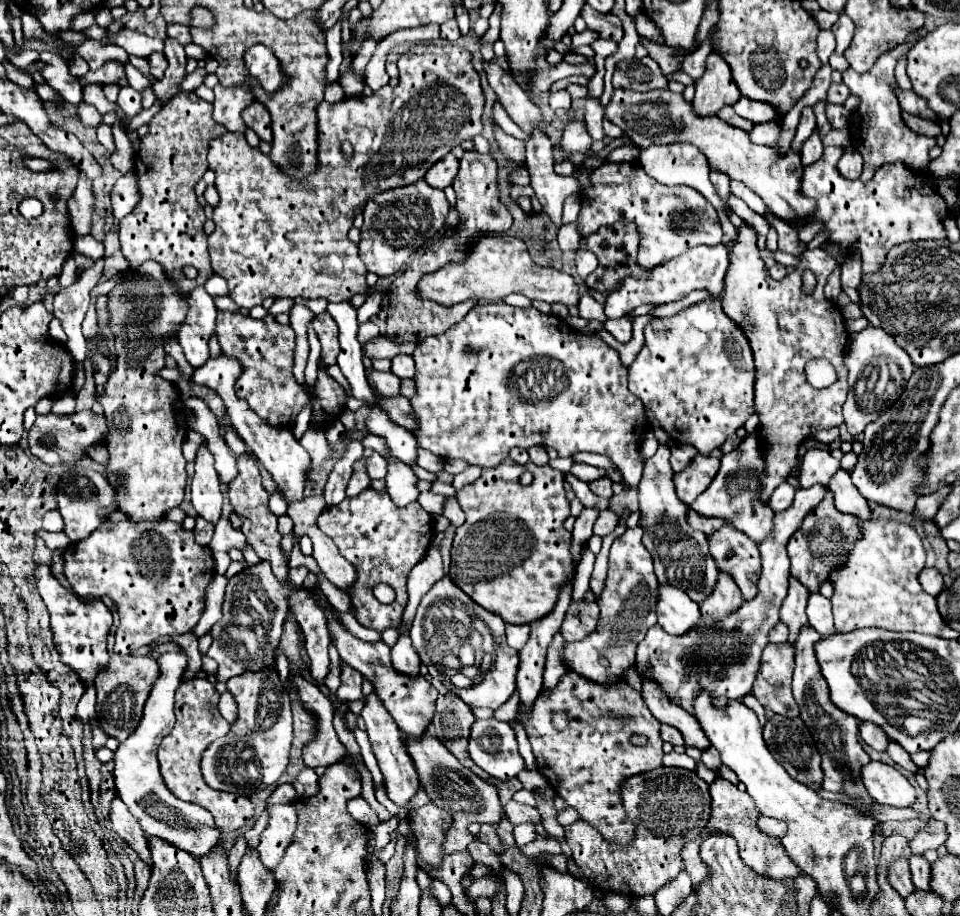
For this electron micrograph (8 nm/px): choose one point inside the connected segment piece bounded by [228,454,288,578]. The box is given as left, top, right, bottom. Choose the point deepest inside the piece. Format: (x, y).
(248, 496)

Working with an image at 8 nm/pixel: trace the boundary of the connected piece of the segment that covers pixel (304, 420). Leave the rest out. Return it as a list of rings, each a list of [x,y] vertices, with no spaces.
[[[308,402],[306,406],[301,410],[300,414],[296,418],[296,422],[292,427],[292,433],[297,440],[300,440],[303,434],[309,427],[311,418],[312,406],[311,402]]]

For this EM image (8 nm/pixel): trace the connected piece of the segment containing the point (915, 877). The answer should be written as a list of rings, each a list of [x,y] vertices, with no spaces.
[[[910,856],[910,872],[912,872],[912,882],[918,890],[930,890],[932,864],[924,856]]]

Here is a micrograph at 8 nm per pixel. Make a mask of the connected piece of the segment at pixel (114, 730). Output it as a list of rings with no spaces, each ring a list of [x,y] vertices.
[[[113,634],[107,636],[107,649],[110,654],[110,662],[104,670],[98,672],[98,678],[94,680],[94,686],[98,690],[98,702],[96,702],[96,714],[100,720],[102,730],[108,736],[118,738],[120,742],[134,732],[134,726],[138,726],[138,718],[142,718],[142,708],[146,698],[150,696],[150,690],[154,682],[158,680],[160,668],[156,658],[152,656],[118,656],[114,654],[113,646],[115,637]]]

